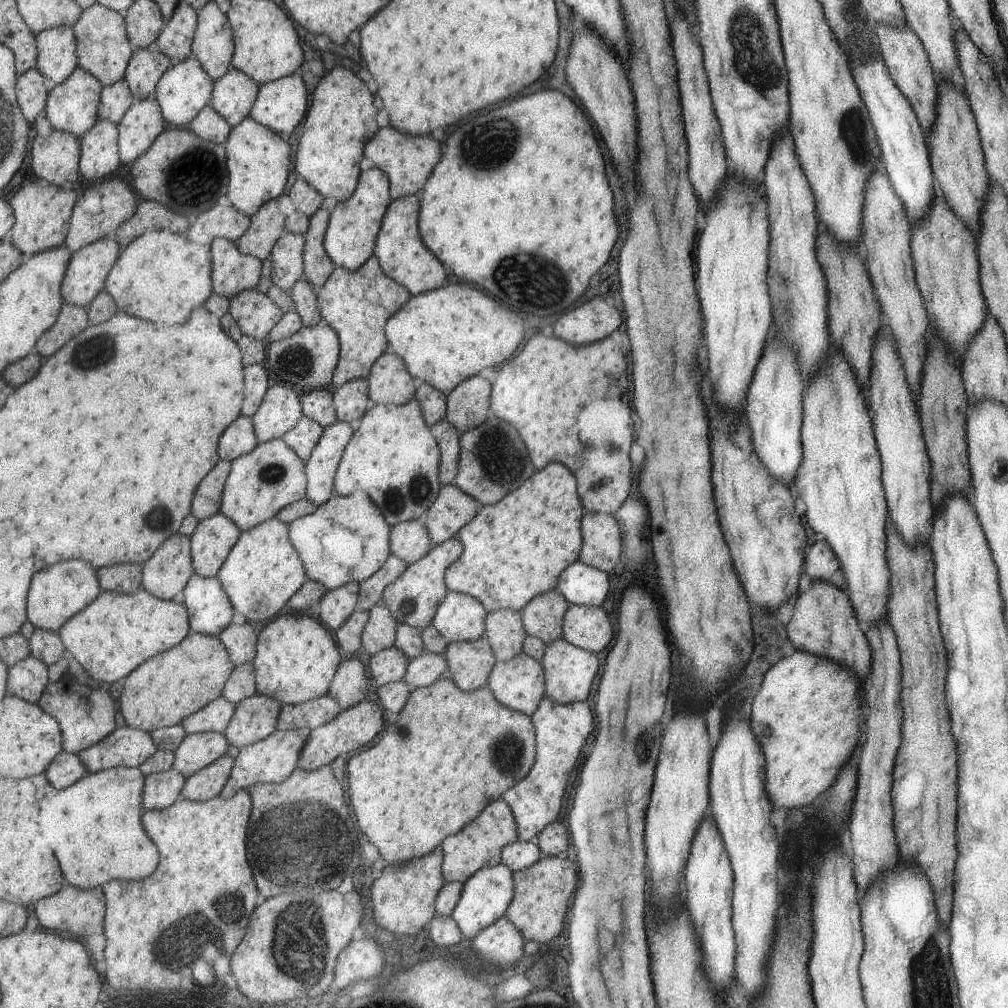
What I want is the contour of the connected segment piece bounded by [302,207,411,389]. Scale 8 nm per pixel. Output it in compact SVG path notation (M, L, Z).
M319 207L308 217L307 232L303 235L302 265L303 278L315 289L320 318L336 332L340 344L330 386L334 389L353 379L367 380L373 361L389 351L383 327L386 320L409 300L411 294L397 281L385 276L372 254L354 271L335 266L323 246L327 221L325 208Z

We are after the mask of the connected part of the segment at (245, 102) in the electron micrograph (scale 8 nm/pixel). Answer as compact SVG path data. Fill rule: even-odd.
M230 67L220 79L214 80L213 90L208 104L218 115L221 115L221 118L231 128L237 126L241 120L248 116L259 87L260 85L252 78Z

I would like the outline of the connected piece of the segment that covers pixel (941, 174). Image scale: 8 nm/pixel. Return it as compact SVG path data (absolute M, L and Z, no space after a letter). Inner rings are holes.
M937 77L936 89L935 118L932 127L925 132L935 189L946 200L950 211L953 211L953 214L978 236L980 231L978 220L988 187L988 174L984 167L984 154L976 122L966 94L954 86L950 79Z

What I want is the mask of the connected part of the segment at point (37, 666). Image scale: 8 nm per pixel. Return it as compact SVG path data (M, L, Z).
M25 657L7 668L7 690L25 702L35 704L50 682L47 666L35 657Z

